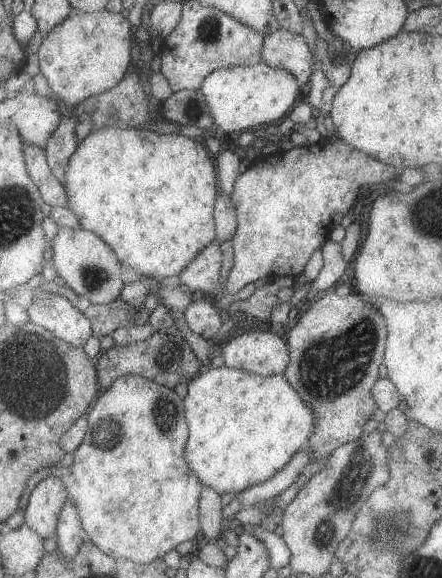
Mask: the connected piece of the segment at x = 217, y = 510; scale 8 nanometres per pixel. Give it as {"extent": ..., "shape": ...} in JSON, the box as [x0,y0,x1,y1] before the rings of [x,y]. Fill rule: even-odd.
{"extent":[201,487,224,543],"shape":[[[205,487],[201,499],[201,518],[204,534],[213,543],[224,539],[223,496],[214,488]]]}

